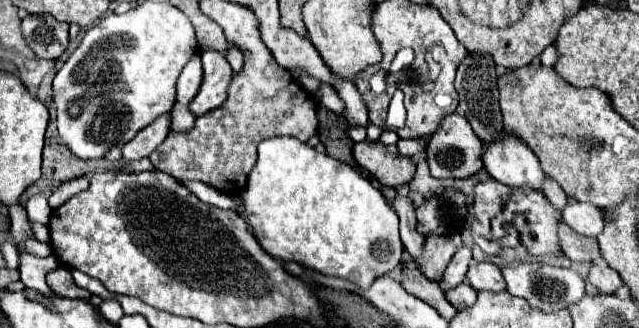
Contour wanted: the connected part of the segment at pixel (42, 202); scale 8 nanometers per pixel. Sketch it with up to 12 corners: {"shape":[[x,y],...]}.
{"shape":[[40,191],[26,203],[28,217],[48,223],[48,197],[52,191]]}

